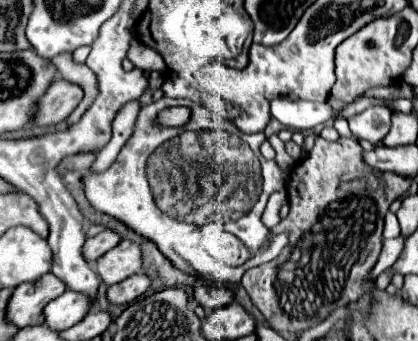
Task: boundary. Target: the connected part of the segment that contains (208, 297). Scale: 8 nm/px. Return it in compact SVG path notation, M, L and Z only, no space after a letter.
M198 286L194 288L194 300L202 308L216 310L232 302L232 292L226 290L224 286Z

